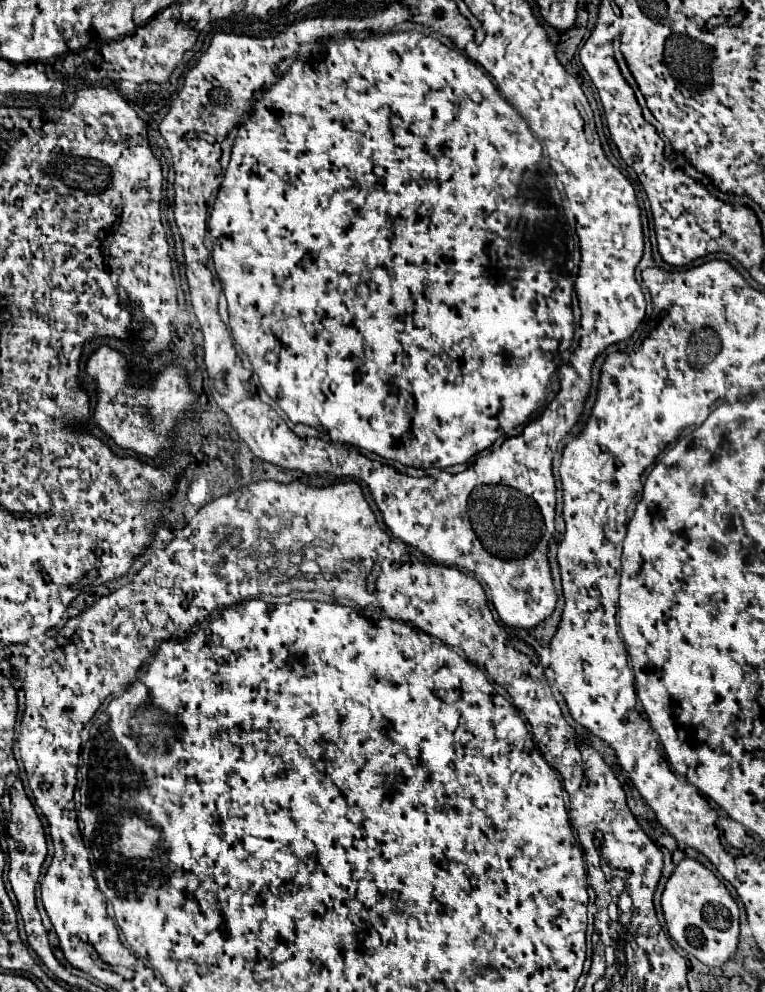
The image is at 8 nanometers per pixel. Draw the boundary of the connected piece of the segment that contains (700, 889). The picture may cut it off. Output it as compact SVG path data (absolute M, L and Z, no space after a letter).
M684 858L672 872L662 894L662 912L670 938L706 966L722 966L738 946L738 904L712 870L692 858Z

